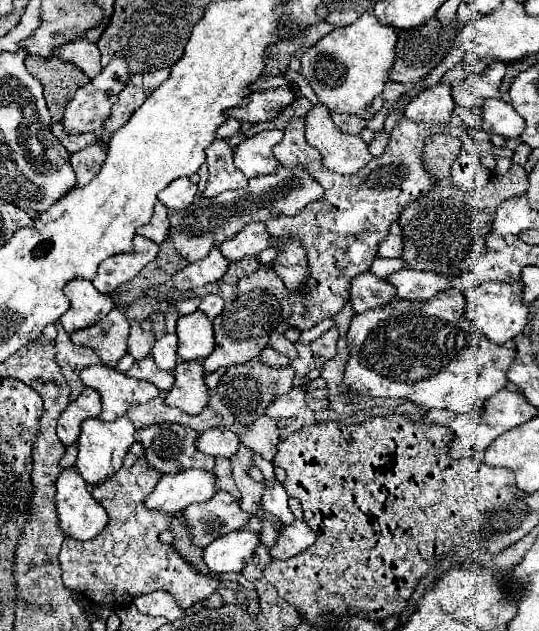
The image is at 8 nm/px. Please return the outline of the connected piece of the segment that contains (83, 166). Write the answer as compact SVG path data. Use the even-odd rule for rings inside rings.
M99 140L87 146L85 150L71 154L69 162L77 174L77 182L73 188L83 188L85 184L89 184L95 178L97 170L101 168L105 156L107 156L107 146L103 146Z

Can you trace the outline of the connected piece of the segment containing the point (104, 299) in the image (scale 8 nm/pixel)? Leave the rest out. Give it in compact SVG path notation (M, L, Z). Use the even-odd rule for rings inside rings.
M83 278L71 280L63 292L71 300L69 310L59 318L67 334L93 326L113 308L113 300L107 294L99 294L99 290L95 290L91 282Z

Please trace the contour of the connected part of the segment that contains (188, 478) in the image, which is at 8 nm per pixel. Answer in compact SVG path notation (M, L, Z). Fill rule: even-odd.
M183 470L179 474L163 474L155 490L147 496L145 506L175 514L193 502L209 500L215 492L215 472Z

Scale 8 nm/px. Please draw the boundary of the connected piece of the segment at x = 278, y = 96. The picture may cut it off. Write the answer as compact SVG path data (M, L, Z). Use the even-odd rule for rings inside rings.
M289 88L251 92L247 96L247 104L227 110L227 116L239 122L247 122L247 124L267 122L267 120L273 120L293 100L295 100L295 94Z

